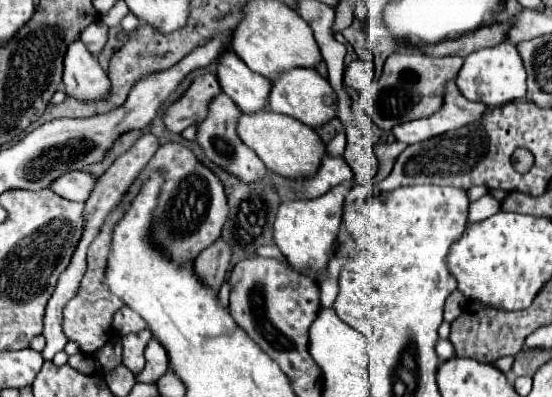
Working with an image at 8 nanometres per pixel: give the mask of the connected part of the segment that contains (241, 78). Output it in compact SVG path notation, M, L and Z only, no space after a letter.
M232 49L226 55L222 55L216 75L222 91L230 99L234 99L234 103L240 107L242 113L252 115L268 107L268 95L272 83L262 75L250 71L246 63L238 59Z

